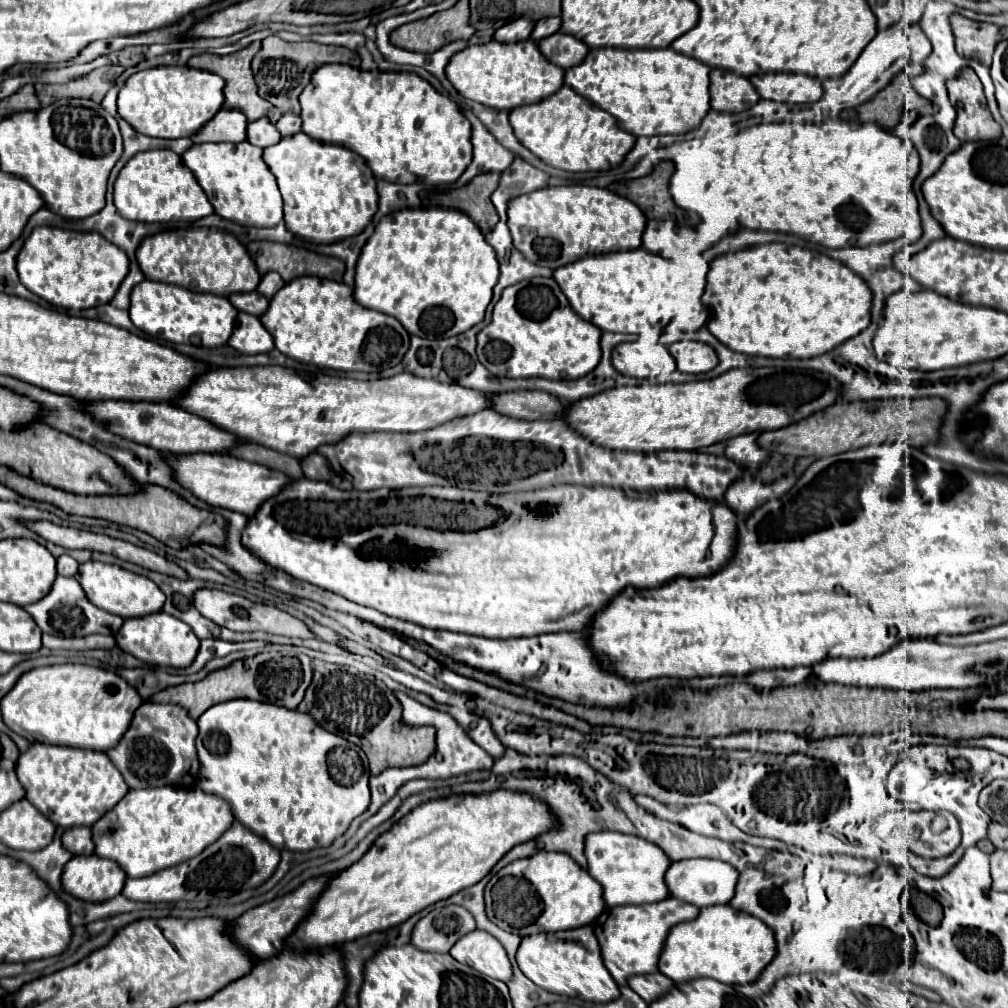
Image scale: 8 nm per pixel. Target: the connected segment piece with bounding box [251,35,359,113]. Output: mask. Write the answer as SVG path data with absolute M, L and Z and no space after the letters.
M271 35L263 39L261 51L253 57L251 69L259 87L259 95L267 99L271 105L281 109L281 113L293 111L299 113L299 95L309 83L311 73L325 63L347 63L351 67L359 67L359 57L357 53L345 49L345 47L333 47L333 45L319 45L313 41L303 41L303 43L287 43L281 41L277 35Z

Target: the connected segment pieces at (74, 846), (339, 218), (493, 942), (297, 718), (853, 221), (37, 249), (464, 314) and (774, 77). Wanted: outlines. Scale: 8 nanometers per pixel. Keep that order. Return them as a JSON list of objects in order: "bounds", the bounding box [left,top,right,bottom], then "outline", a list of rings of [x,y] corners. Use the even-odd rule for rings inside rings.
[{"bounds":[63,827,95,855],"outline":[[[73,827],[63,833],[63,845],[73,855],[91,855],[95,851],[93,839],[91,839],[91,827]]]},{"bounds":[263,133,377,243],"outline":[[[297,133],[297,137],[285,137],[277,145],[267,147],[263,151],[263,161],[267,163],[271,173],[277,177],[279,191],[283,195],[285,225],[297,237],[309,239],[313,243],[335,243],[335,241],[359,235],[377,211],[375,177],[371,169],[365,165],[363,157],[353,155],[345,147],[319,143],[307,137],[305,133]]]},{"bounds":[451,929,513,983],"outline":[[[477,929],[473,933],[467,933],[461,941],[457,941],[457,945],[453,945],[451,955],[457,961],[493,979],[501,979],[507,983],[513,977],[513,969],[503,945],[485,931]]]},{"bounds":[197,699,371,851],"outline":[[[233,699],[207,709],[199,717],[197,725],[197,753],[201,761],[199,787],[205,793],[213,793],[229,801],[235,819],[253,833],[265,837],[279,851],[311,851],[317,847],[329,847],[333,839],[343,835],[349,823],[371,803],[367,783],[345,787],[337,785],[337,781],[329,777],[325,753],[329,753],[333,745],[341,745],[341,737],[323,729],[307,713],[251,699]]]},{"bounds":[719,121,921,249],"outline":[[[823,121],[823,123],[769,123],[769,125],[755,125],[747,131],[741,131],[737,135],[727,137],[725,141],[719,143],[719,165],[723,169],[723,175],[729,183],[729,199],[737,207],[737,219],[741,227],[747,229],[769,229],[769,231],[781,231],[781,233],[793,233],[803,239],[809,239],[813,243],[819,243],[823,247],[831,249],[841,249],[849,247],[851,243],[861,247],[861,245],[875,245],[875,243],[885,243],[893,241],[905,235],[905,225],[909,219],[915,219],[919,223],[919,237],[921,237],[921,217],[919,217],[919,203],[913,191],[913,181],[919,173],[919,153],[915,151],[911,141],[903,141],[895,133],[885,131],[877,123],[851,123],[851,121]],[[729,149],[741,149],[741,157],[729,157]]]},{"bounds":[17,227,129,309],"outline":[[[35,227],[17,257],[17,271],[21,283],[47,303],[63,309],[89,309],[105,305],[115,297],[129,273],[127,261],[125,251],[99,233]]]},{"bounds":[355,207,497,337],"outline":[[[442,207],[401,209],[385,215],[367,239],[357,261],[355,301],[397,317],[413,335],[453,337],[483,321],[497,277],[495,251],[465,213]]]},{"bounds":[749,73,823,103],"outline":[[[761,73],[749,79],[763,99],[781,103],[813,103],[823,95],[819,79],[797,73]]]}]

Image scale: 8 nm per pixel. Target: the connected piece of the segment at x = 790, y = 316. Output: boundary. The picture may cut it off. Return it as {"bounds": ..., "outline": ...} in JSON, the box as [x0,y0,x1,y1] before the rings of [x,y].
{"bounds":[703,243,871,359],"outline":[[[785,243],[719,255],[711,261],[703,293],[703,303],[711,311],[707,327],[723,345],[745,355],[791,359],[823,355],[867,329],[871,299],[869,285],[847,265]]]}

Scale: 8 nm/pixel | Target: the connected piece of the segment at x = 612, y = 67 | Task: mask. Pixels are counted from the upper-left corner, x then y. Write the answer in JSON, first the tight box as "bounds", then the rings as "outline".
{"bounds":[565,47,710,137],"outline":[[[599,47],[599,49],[591,49],[585,57],[585,61],[581,65],[575,65],[573,69],[567,69],[565,71],[565,85],[569,85],[573,91],[577,91],[581,97],[589,99],[591,103],[595,103],[597,107],[601,107],[603,111],[611,113],[617,121],[619,121],[619,127],[625,129],[627,133],[635,135],[635,137],[641,137],[641,135],[679,135],[679,133],[687,133],[691,129],[697,129],[701,119],[705,117],[710,107],[710,94],[709,94],[709,67],[693,57],[687,57],[687,55],[681,55],[677,51],[673,51],[671,47],[667,49],[613,49],[613,47]]]}

